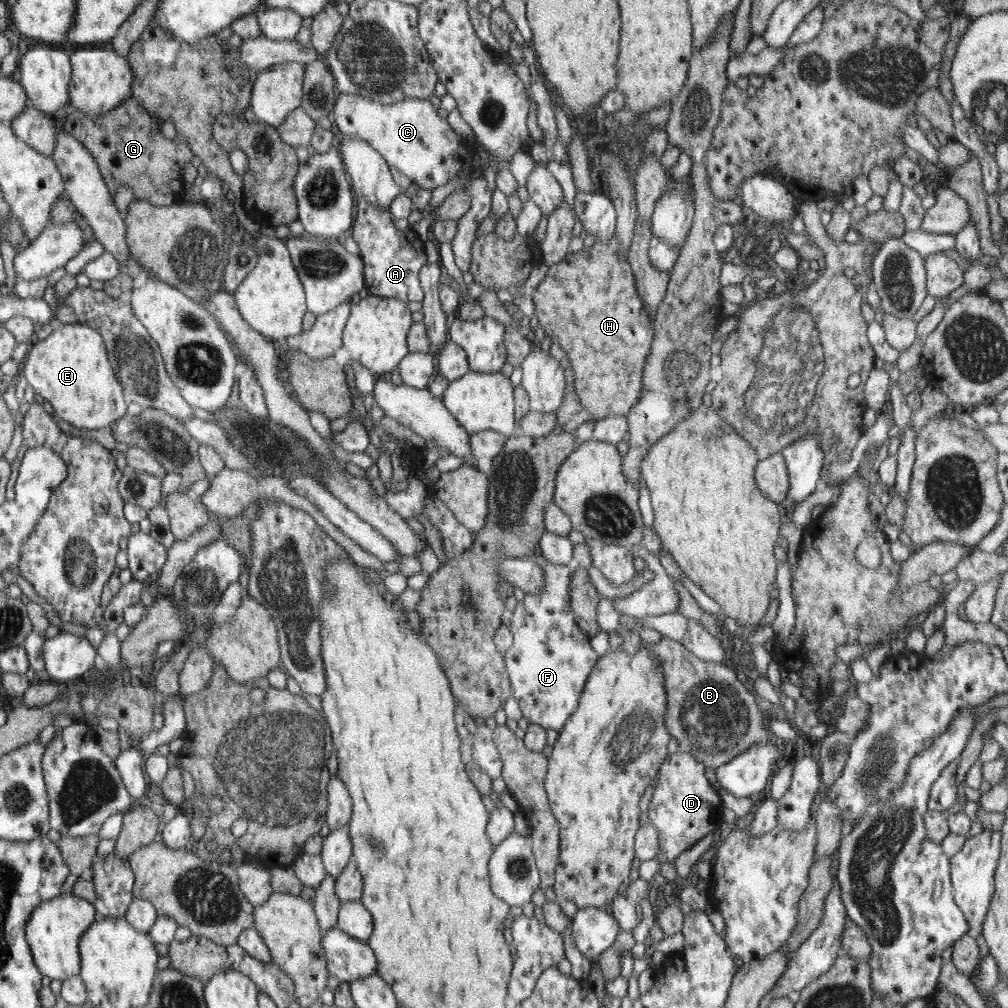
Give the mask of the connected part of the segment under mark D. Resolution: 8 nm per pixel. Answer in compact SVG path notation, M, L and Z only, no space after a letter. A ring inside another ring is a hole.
M680 750L668 756L656 775L656 787L650 805L648 818L658 830L660 850L657 860L664 863L678 858L684 850L690 850L699 840L722 826L722 800L704 776L704 766Z

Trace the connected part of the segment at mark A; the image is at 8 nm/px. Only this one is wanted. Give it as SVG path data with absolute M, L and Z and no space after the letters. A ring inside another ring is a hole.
M357 194L359 213L355 229L350 235L360 250L361 258L367 264L367 286L369 295L383 298L396 298L408 304L423 302L426 293L419 280L419 274L427 265L425 244L410 230L398 230L393 223L388 206L372 206L368 198Z

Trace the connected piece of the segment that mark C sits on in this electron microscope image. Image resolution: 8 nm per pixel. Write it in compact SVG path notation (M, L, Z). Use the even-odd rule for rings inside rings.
M341 92L337 95L332 111L334 127L338 133L366 141L382 155L391 169L397 169L420 187L433 191L437 186L448 184L452 180L452 176L456 176L456 174L468 179L469 183L466 183L463 189L456 192L463 191L469 196L470 210L465 215L465 219L458 222L455 238L451 242L455 264L460 271L466 272L472 266L472 246L477 238L476 233L481 230L482 222L491 214L491 195L493 192L488 189L484 174L480 170L472 168L477 146L474 142L463 142L458 134L448 126L448 122L436 114L436 110L428 99L423 98L407 98L407 100L392 104L382 104L378 100L365 98L359 94Z

